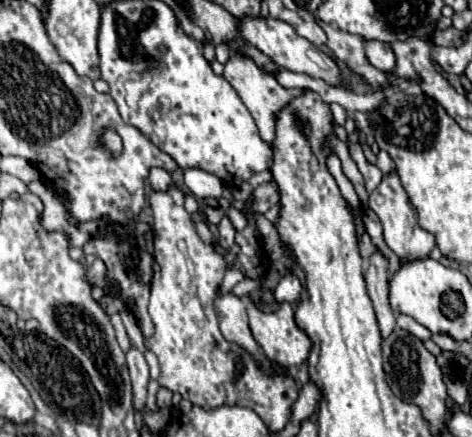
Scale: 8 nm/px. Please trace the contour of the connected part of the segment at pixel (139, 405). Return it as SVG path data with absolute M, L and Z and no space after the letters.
M131 348L127 352L127 368L133 384L133 408L137 412L143 412L147 408L147 386L149 386L149 366L145 362L145 356L139 350Z

